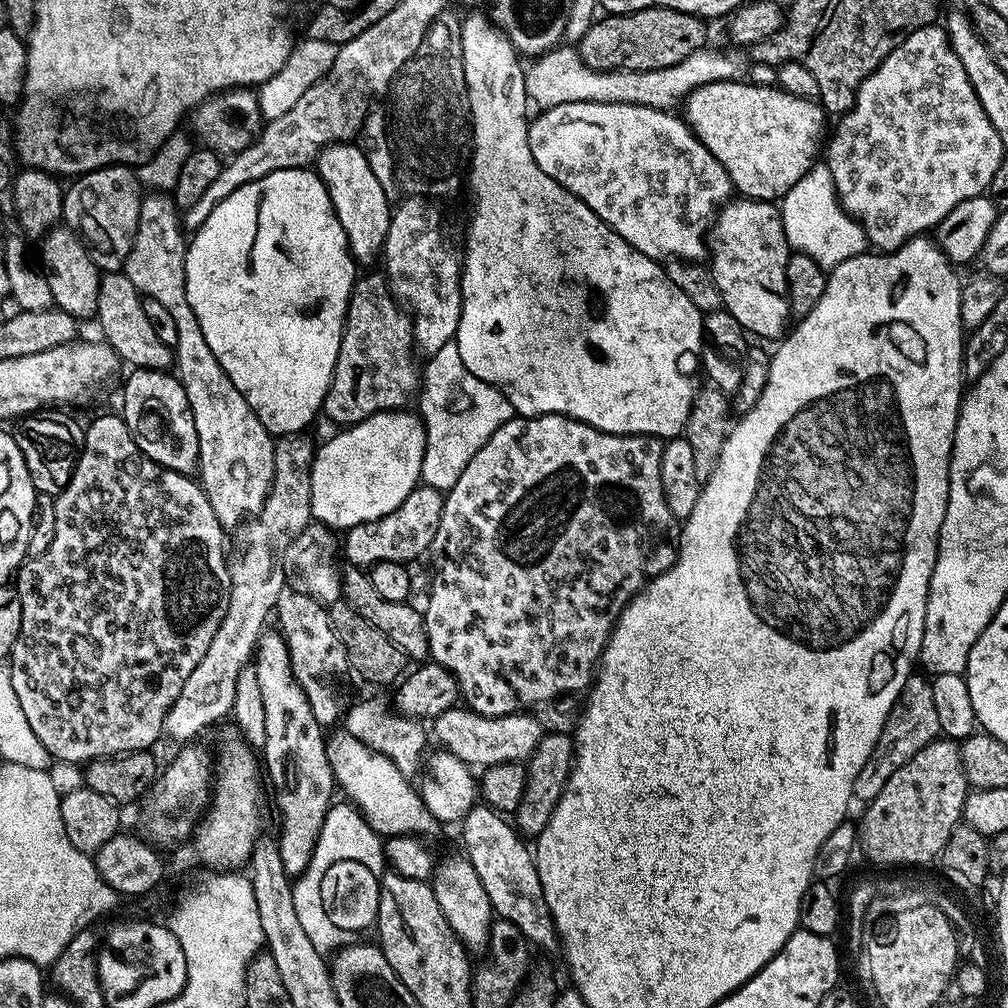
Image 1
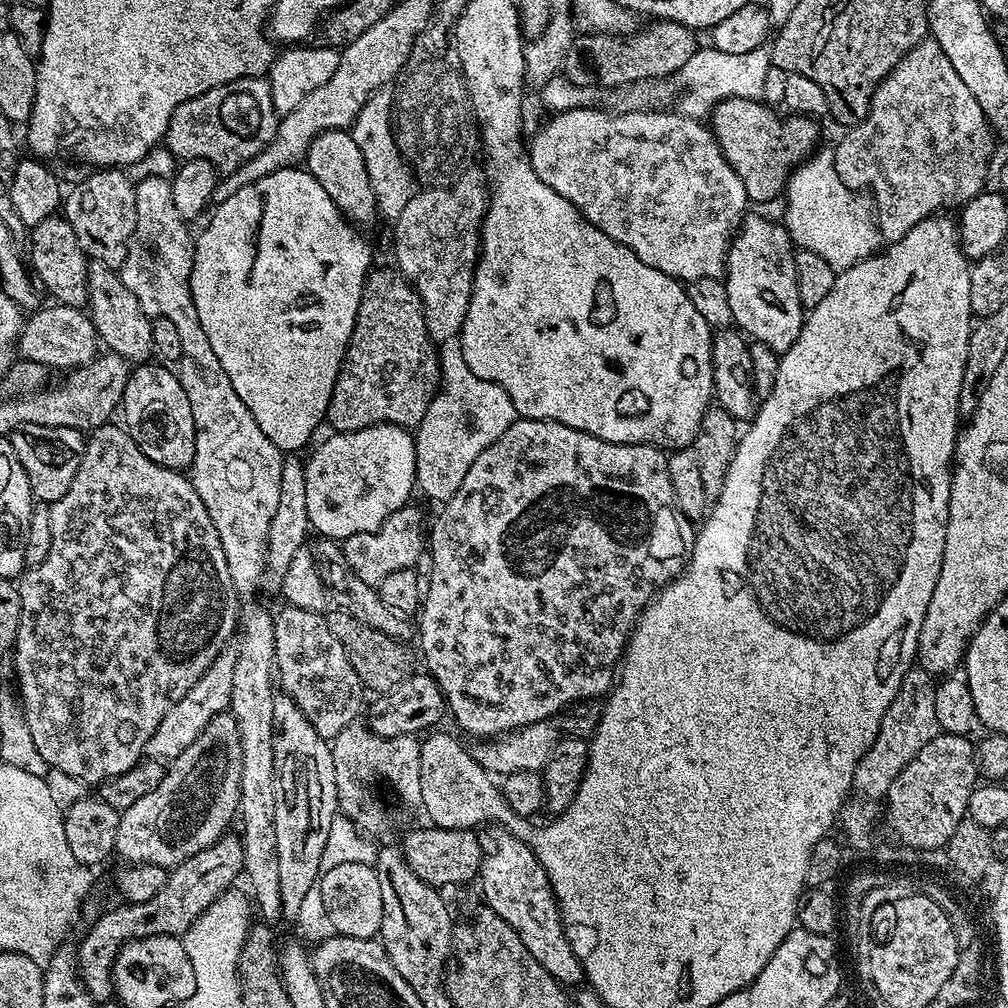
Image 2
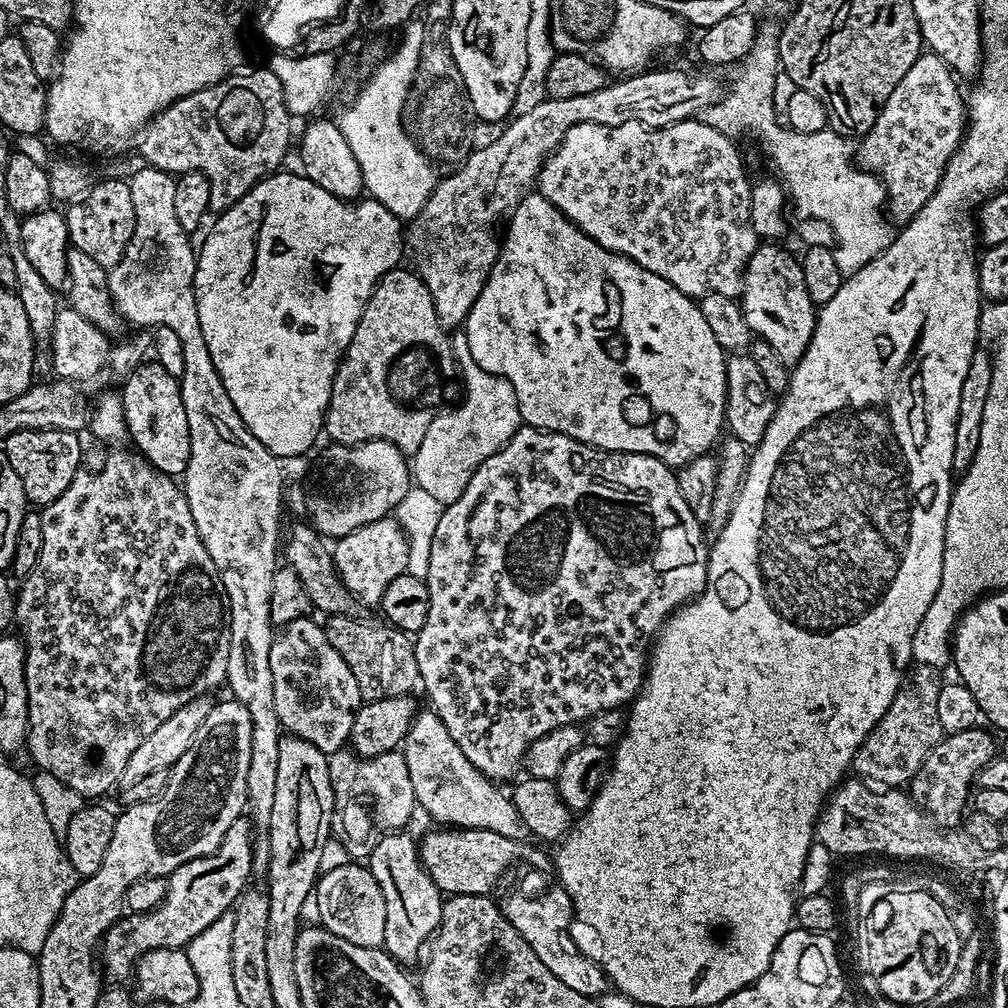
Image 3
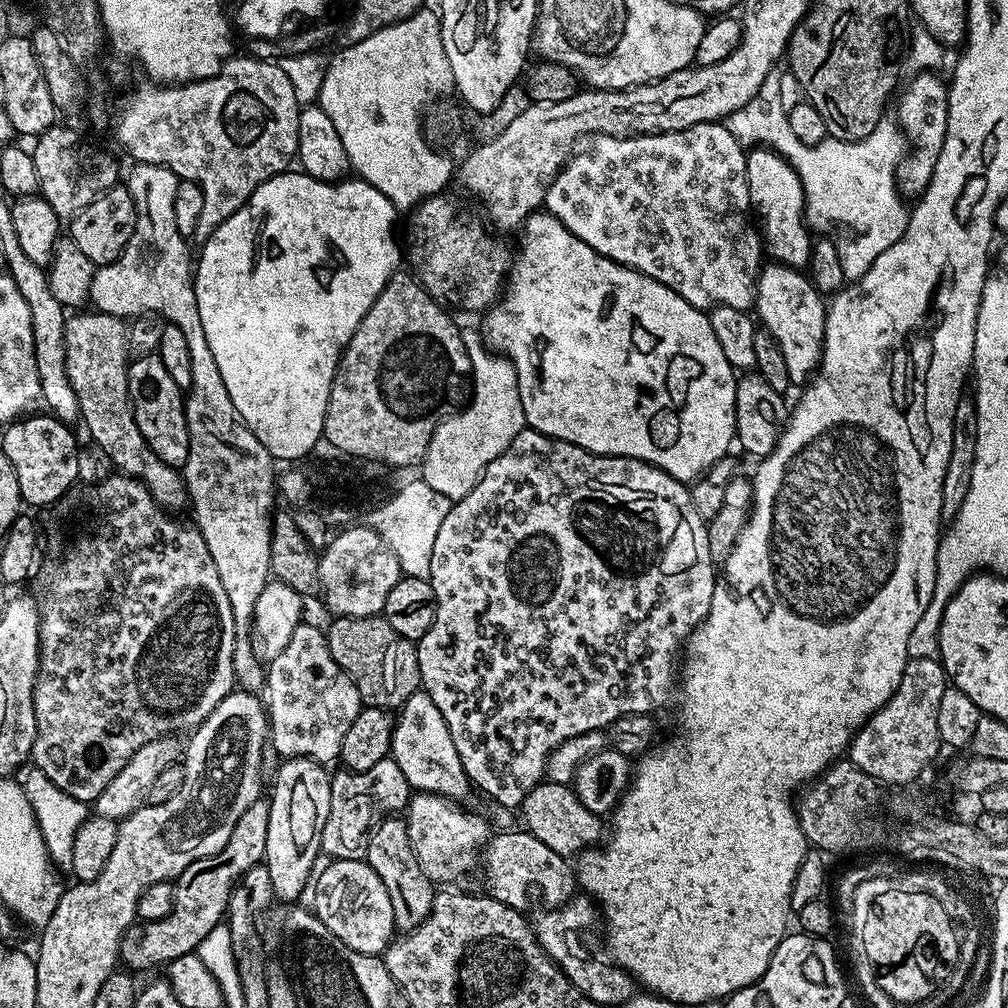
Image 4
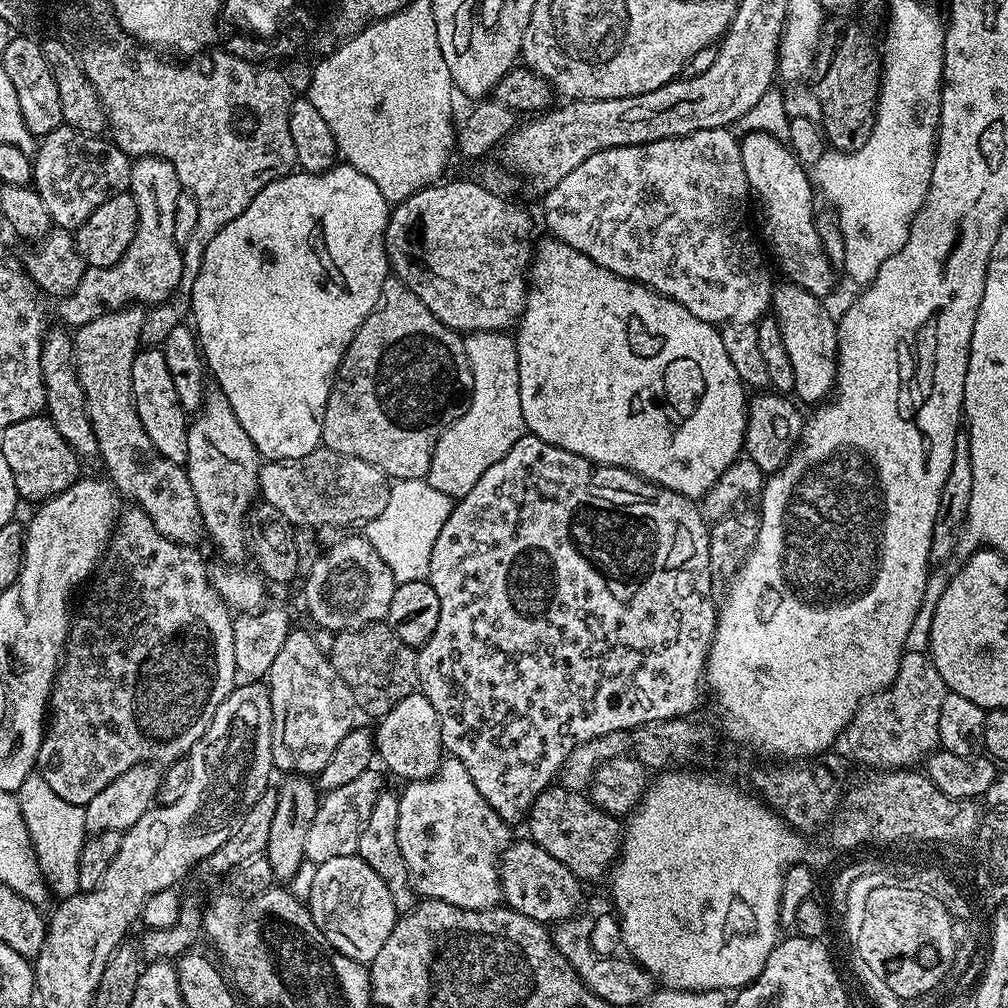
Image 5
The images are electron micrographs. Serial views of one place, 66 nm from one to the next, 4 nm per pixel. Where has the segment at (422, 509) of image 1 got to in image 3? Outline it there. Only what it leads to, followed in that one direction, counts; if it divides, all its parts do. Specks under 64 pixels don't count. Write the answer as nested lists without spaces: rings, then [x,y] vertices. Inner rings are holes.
[[[395,518],[370,522],[350,534],[339,537],[332,548],[332,560],[340,581],[350,590],[361,605],[379,605],[382,594],[394,578],[408,570],[408,538]]]

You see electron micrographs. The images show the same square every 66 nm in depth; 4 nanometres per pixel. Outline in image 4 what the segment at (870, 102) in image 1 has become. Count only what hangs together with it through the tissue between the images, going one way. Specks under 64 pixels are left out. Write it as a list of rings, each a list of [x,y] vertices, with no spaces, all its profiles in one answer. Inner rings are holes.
[[[924,70],[909,82],[899,93],[895,101],[894,119],[904,133],[910,151],[896,165],[896,186],[905,197],[919,197],[926,190],[930,178],[934,174],[934,166],[938,162],[938,154],[942,154],[942,142],[946,138],[946,118],[948,117],[948,84],[936,77],[932,70]]]

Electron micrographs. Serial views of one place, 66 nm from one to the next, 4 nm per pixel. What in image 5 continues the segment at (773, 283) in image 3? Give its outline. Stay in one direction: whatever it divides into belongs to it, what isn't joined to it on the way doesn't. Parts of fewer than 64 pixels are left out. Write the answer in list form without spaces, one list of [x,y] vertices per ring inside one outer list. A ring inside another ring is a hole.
[[[791,282],[775,285],[771,311],[780,323],[782,338],[786,341],[786,354],[794,365],[794,396],[797,401],[805,400],[811,406],[819,405],[829,399],[836,386],[836,355],[840,329],[837,321],[828,313],[827,303],[821,297],[802,290]]]

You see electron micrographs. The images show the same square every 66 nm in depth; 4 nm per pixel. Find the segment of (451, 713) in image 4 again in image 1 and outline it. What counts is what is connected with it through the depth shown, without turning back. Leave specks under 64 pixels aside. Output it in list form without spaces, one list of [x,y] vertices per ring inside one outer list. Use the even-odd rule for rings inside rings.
[[[520,416],[498,426],[490,442],[470,458],[470,466],[462,470],[462,478],[454,482],[444,498],[442,518],[431,546],[431,551],[436,552],[436,573],[432,576],[428,605],[423,605],[422,611],[429,657],[457,680],[459,695],[473,712],[480,716],[509,716],[517,710],[532,710],[560,696],[591,689],[604,647],[608,645],[608,637],[612,635],[612,628],[625,604],[641,592],[646,577],[662,575],[671,568],[678,555],[677,545],[671,544],[671,540],[678,536],[678,524],[672,517],[670,506],[666,506],[662,484],[664,446],[665,441],[658,436],[610,434],[569,416]]]

